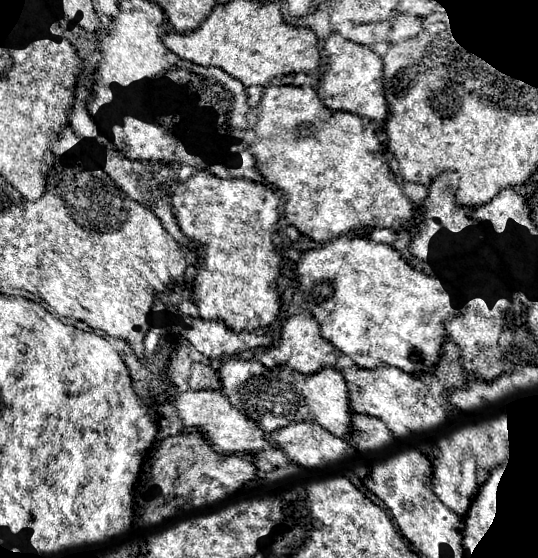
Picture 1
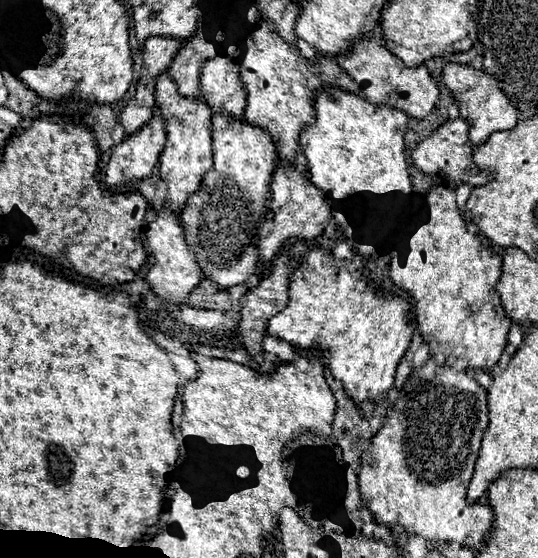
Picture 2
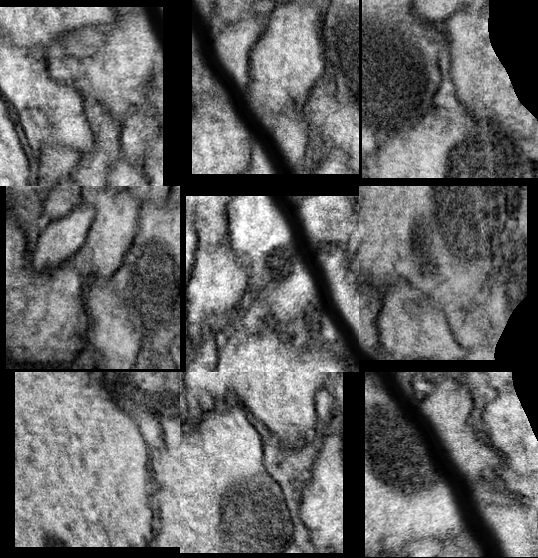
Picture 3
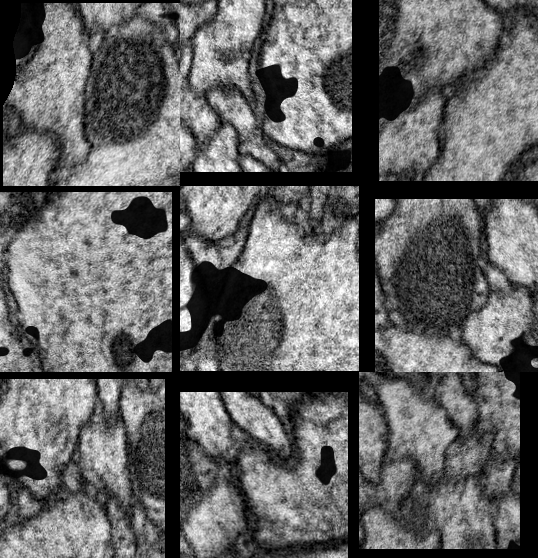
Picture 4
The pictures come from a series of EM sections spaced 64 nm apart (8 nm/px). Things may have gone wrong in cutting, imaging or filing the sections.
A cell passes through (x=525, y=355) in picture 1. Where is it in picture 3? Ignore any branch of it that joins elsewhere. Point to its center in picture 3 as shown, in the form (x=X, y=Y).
(x=284, y=135)

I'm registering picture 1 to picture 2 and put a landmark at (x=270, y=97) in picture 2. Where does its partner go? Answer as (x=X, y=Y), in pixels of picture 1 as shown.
(x=376, y=397)

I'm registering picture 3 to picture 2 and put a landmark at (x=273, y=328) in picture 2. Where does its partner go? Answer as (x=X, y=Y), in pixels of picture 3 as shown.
(x=190, y=375)

